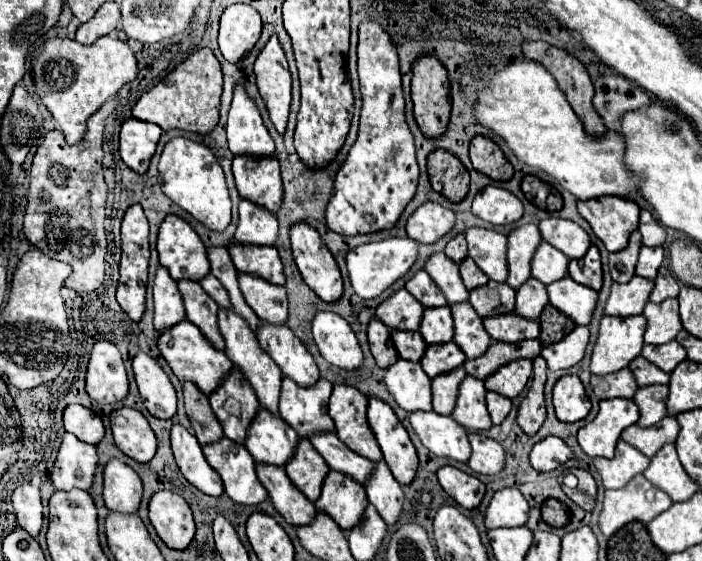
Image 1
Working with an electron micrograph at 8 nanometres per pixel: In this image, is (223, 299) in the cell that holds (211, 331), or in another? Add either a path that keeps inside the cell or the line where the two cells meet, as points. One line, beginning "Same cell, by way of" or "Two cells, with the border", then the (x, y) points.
Two cells, with the border (199, 282), (201, 284), (201, 287), (218, 303), (218, 306)

